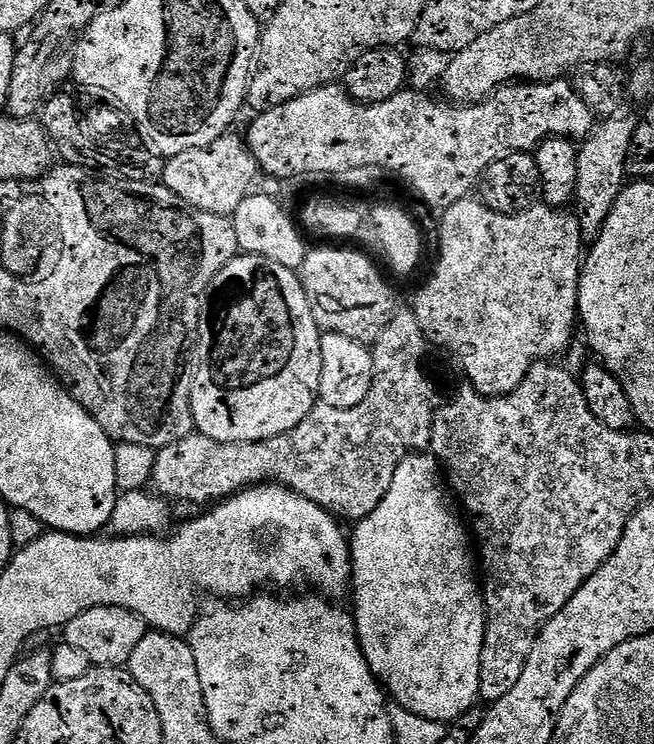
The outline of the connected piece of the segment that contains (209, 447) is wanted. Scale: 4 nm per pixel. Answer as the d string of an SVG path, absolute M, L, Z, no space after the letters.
M199 434L187 436L157 451L151 487L169 502L185 500L188 504L204 504L200 506L223 502L237 492L253 487L254 478L264 474L260 466L250 464L250 450L254 448L244 450L238 442L214 442L214 438Z

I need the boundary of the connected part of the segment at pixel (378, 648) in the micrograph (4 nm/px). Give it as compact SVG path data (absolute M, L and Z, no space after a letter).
M422 451L407 456L398 470L394 470L386 498L350 532L350 588L353 593L356 591L356 636L366 662L399 707L423 720L433 720L437 726L444 726L447 720L459 721L460 716L477 707L480 700L486 609L483 595L478 591L474 544L465 521L456 517L455 507L440 461Z

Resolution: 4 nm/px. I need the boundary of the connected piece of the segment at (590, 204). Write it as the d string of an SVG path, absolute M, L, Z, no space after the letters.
M624 115L607 117L599 121L578 148L578 186L574 215L579 222L580 237L586 242L591 242L599 236L614 202L617 201L618 194L626 183L628 176L625 166L626 155L633 142L637 121Z

